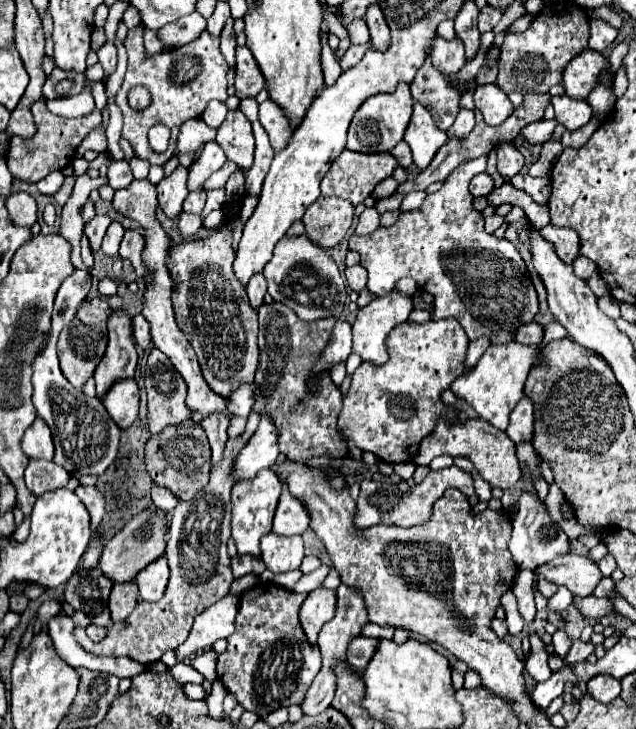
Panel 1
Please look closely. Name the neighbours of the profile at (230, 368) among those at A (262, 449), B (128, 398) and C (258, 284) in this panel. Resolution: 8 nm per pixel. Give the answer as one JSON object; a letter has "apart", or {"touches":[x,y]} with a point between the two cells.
{"A":"apart","B":"apart","C":{"touches":[249,299]}}

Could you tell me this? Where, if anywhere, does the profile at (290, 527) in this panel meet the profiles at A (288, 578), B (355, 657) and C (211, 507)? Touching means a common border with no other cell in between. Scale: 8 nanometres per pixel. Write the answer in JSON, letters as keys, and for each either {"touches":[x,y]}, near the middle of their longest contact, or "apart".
{"A":"apart","B":"apart","C":"apart"}

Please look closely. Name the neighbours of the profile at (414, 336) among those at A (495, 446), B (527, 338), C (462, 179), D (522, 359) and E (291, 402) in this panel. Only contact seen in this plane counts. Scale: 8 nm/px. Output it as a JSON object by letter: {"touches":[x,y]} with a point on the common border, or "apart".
{"A":{"touches":[430,432]},"B":"apart","C":{"touches":[457,322]},"D":{"touches":[456,378]},"E":{"touches":[336,423]}}

